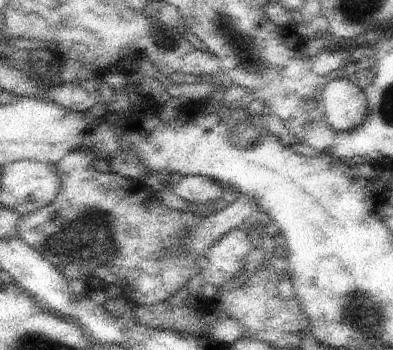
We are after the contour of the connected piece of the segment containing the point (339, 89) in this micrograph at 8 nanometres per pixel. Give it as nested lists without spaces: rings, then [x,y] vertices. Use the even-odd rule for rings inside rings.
[[[336,78],[330,80],[323,92],[323,105],[326,120],[334,127],[338,133],[346,130],[356,130],[360,126],[365,126],[364,120],[368,118],[367,96],[364,90],[352,80]]]

